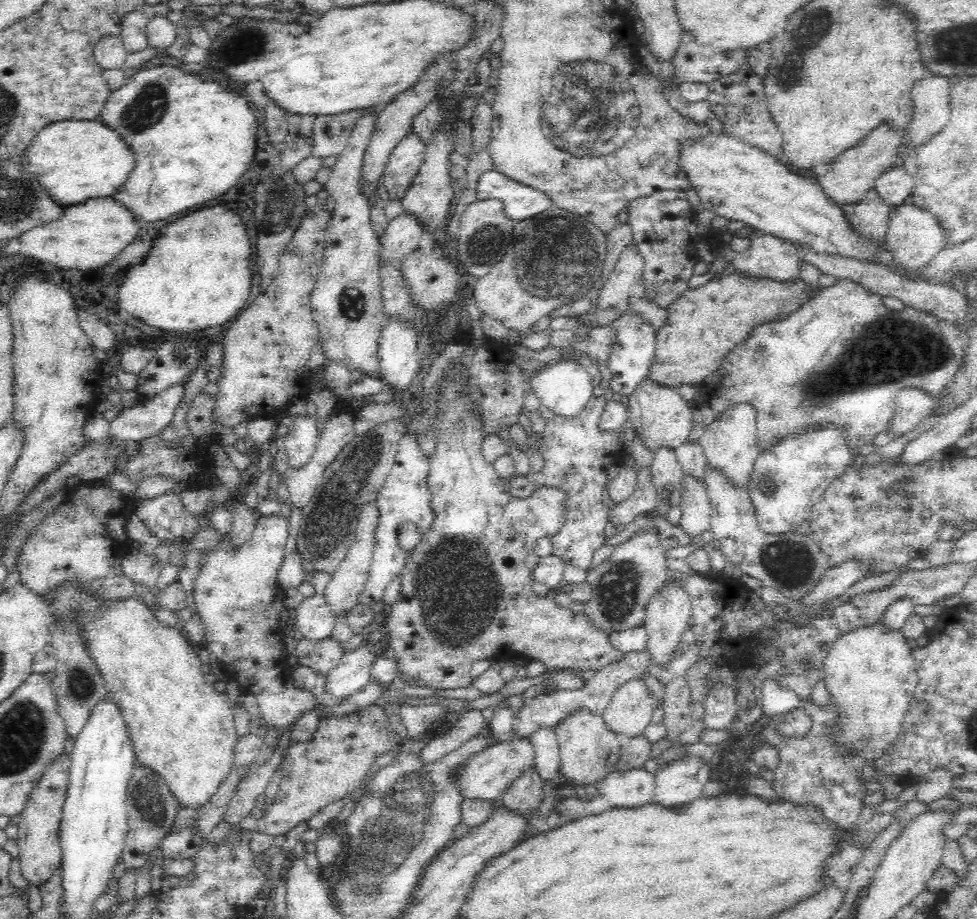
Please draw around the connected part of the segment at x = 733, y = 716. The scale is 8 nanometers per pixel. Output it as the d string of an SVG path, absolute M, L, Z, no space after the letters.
M718 684L717 688L710 691L704 698L704 704L703 722L708 729L725 731L730 726L740 724L732 687Z

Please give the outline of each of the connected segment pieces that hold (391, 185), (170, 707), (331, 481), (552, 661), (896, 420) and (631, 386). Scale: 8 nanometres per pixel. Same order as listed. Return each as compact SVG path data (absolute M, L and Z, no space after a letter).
M412 132L402 139L392 151L388 160L382 186L388 193L388 200L402 200L426 158L425 146L418 135Z
M72 577L68 581L60 581L56 585L49 585L48 588L44 588L44 592L38 594L38 597L40 597L43 606L48 611L47 616L50 618L50 624L53 624L56 632L59 632L60 635L67 635L68 631L72 631L73 636L77 636L78 644L85 648L88 658L92 659L93 666L100 673L100 679L104 683L104 699L116 707L116 711L120 713L120 719L124 721L124 728L126 733L128 733L128 742L132 745L135 767L146 768L156 773L167 784L167 788L171 790L172 795L176 796L183 806L200 808L205 802L208 802L216 793L220 782L231 771L232 752L239 740L239 736L236 734L233 721L234 710L230 708L231 705L227 696L216 691L213 685L205 679L205 674L200 671L202 662L197 656L194 646L188 642L185 632L178 627L164 624L155 615L152 607L148 606L137 596L103 596L103 593L95 592L95 588L91 588L91 584L88 584L88 581L80 581L80 578Z
M403 420L380 424L361 436L357 448L342 448L324 471L320 486L311 502L303 509L298 532L297 551L312 569L332 573L354 545L360 514L368 504L374 504L381 486L390 474L400 436L409 432Z
M448 403L447 411L443 414L443 423L439 424L439 434L435 436L435 453L429 459L431 471L428 475L428 484L432 492L432 509L434 509L435 518L432 524L432 529L424 535L419 544L406 551L406 561L400 572L400 594L394 602L390 603L385 615L387 624L385 630L387 646L394 649L396 664L401 672L404 672L408 677L420 678L428 687L435 689L446 688L464 688L472 684L471 668L476 661L488 660L491 663L500 662L501 660L520 660L520 658L528 658L528 660L538 660L544 664L546 670L592 670L592 672L601 671L608 665L617 666L623 662L628 656L622 653L619 649L614 648L609 640L609 635L602 631L596 631L592 625L588 623L588 619L579 612L577 615L572 613L568 608L563 609L558 606L554 600L554 596L543 598L533 589L533 574L526 567L526 556L533 553L533 549L539 538L556 536L562 528L564 528L568 509L568 493L560 486L540 486L535 492L526 499L520 499L512 495L511 481L512 478L503 480L498 476L493 466L486 464L483 461L482 448L483 437L480 435L480 425L476 423L476 416L468 415L468 408L460 403Z
M906 386L896 393L895 403L896 410L888 431L899 436L914 430L923 418L930 415L935 395L915 386Z
M630 312L623 314L611 325L619 329L618 343L615 344L610 360L607 362L607 367L613 372L611 388L614 393L619 392L629 396L638 388L644 379L644 374L648 372L648 362L652 358L654 329L649 323L630 324Z

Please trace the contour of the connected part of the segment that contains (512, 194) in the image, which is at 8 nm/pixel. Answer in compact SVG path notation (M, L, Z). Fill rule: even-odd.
M494 169L476 178L474 195L477 201L500 201L504 215L516 223L532 218L552 205L540 192L507 179Z

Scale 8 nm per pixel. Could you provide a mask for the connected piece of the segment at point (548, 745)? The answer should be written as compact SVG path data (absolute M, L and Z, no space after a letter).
M541 728L532 734L531 741L535 748L535 771L540 777L540 783L547 788L552 780L558 776L560 757L558 754L558 741L555 731L550 728Z

